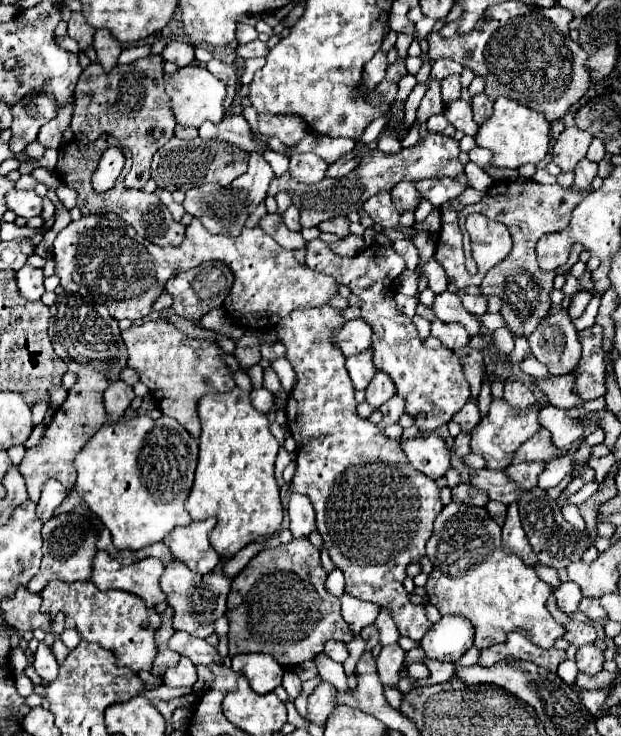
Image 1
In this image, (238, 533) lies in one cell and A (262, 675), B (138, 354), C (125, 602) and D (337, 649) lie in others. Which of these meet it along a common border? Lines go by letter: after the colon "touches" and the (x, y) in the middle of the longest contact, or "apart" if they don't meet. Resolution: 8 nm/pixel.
A: apart
B: touches (199, 401)
C: apart
D: apart

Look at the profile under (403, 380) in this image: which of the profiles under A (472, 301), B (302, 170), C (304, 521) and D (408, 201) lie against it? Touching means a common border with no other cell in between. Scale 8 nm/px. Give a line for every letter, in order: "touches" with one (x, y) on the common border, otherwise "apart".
A: apart
B: apart
C: apart
D: apart

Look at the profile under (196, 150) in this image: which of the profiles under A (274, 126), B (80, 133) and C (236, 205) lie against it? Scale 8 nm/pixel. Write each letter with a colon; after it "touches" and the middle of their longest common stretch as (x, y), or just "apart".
A: apart
B: touches (154, 155)
C: touches (219, 182)

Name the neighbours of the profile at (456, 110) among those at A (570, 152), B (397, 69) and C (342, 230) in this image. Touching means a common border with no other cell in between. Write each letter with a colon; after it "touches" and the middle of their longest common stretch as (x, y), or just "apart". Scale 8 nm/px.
A: apart
B: apart
C: apart

